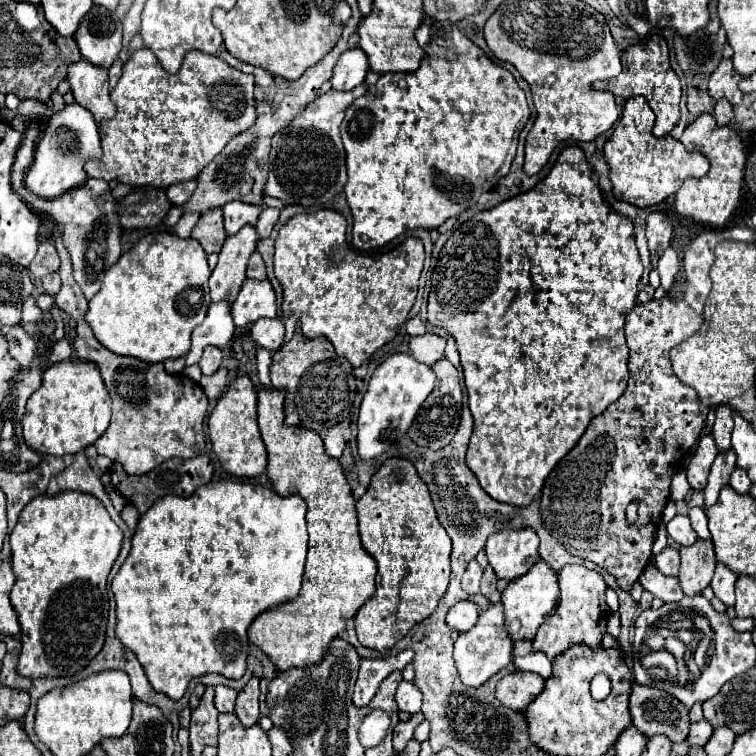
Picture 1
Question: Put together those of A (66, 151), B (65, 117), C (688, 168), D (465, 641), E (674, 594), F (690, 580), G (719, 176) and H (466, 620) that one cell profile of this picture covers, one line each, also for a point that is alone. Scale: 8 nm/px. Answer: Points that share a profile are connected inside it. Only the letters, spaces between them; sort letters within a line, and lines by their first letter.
A B
C
D
E
F
G
H

